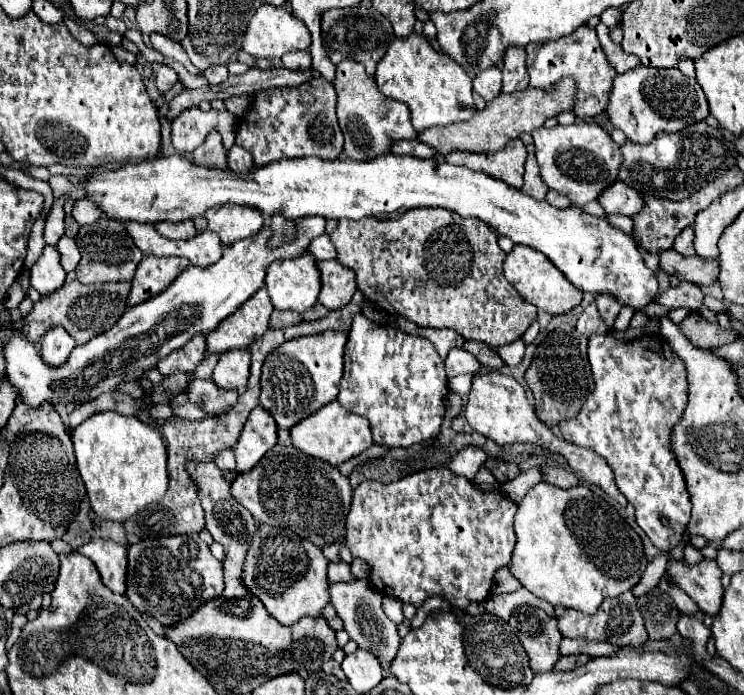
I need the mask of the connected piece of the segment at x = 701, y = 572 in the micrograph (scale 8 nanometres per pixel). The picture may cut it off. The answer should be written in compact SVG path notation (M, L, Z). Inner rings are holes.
M704 559L696 565L688 565L686 561L668 561L666 577L680 587L684 593L690 595L690 599L708 615L716 615L720 609L724 587L720 583L720 567L716 561Z

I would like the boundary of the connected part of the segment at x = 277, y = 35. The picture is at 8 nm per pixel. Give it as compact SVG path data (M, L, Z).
M264 3L256 15L252 17L248 31L244 35L244 43L242 49L254 57L264 57L264 59L280 59L284 53L290 51L308 51L310 49L310 33L306 29L306 25L296 19L290 11L286 11L284 7L272 7L268 3Z

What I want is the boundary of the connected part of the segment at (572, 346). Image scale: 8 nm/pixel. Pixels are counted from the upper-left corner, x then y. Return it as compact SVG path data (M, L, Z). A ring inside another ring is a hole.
M562 325L550 331L536 347L532 365L528 367L524 379L532 389L532 395L536 399L534 411L542 423L558 425L564 419L572 419L582 409L588 393L594 389L586 347L588 339L570 325Z

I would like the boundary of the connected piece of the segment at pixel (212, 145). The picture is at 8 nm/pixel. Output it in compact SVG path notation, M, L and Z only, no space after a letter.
M206 137L206 141L196 147L194 151L194 163L202 167L216 167L216 169L228 169L226 153L220 137Z

